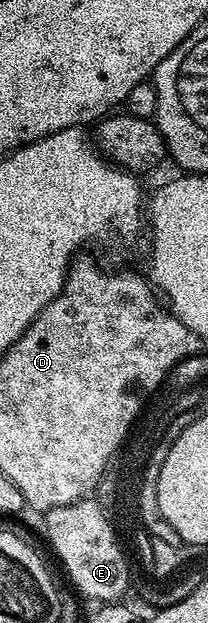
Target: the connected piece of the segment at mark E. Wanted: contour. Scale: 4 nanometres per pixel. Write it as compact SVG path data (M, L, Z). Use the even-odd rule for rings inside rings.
M81 500L54 508L43 515L44 534L53 552L60 557L69 580L76 585L78 593L93 598L96 604L123 599L128 590L128 562L120 551L116 530L104 513L105 507L99 501Z

